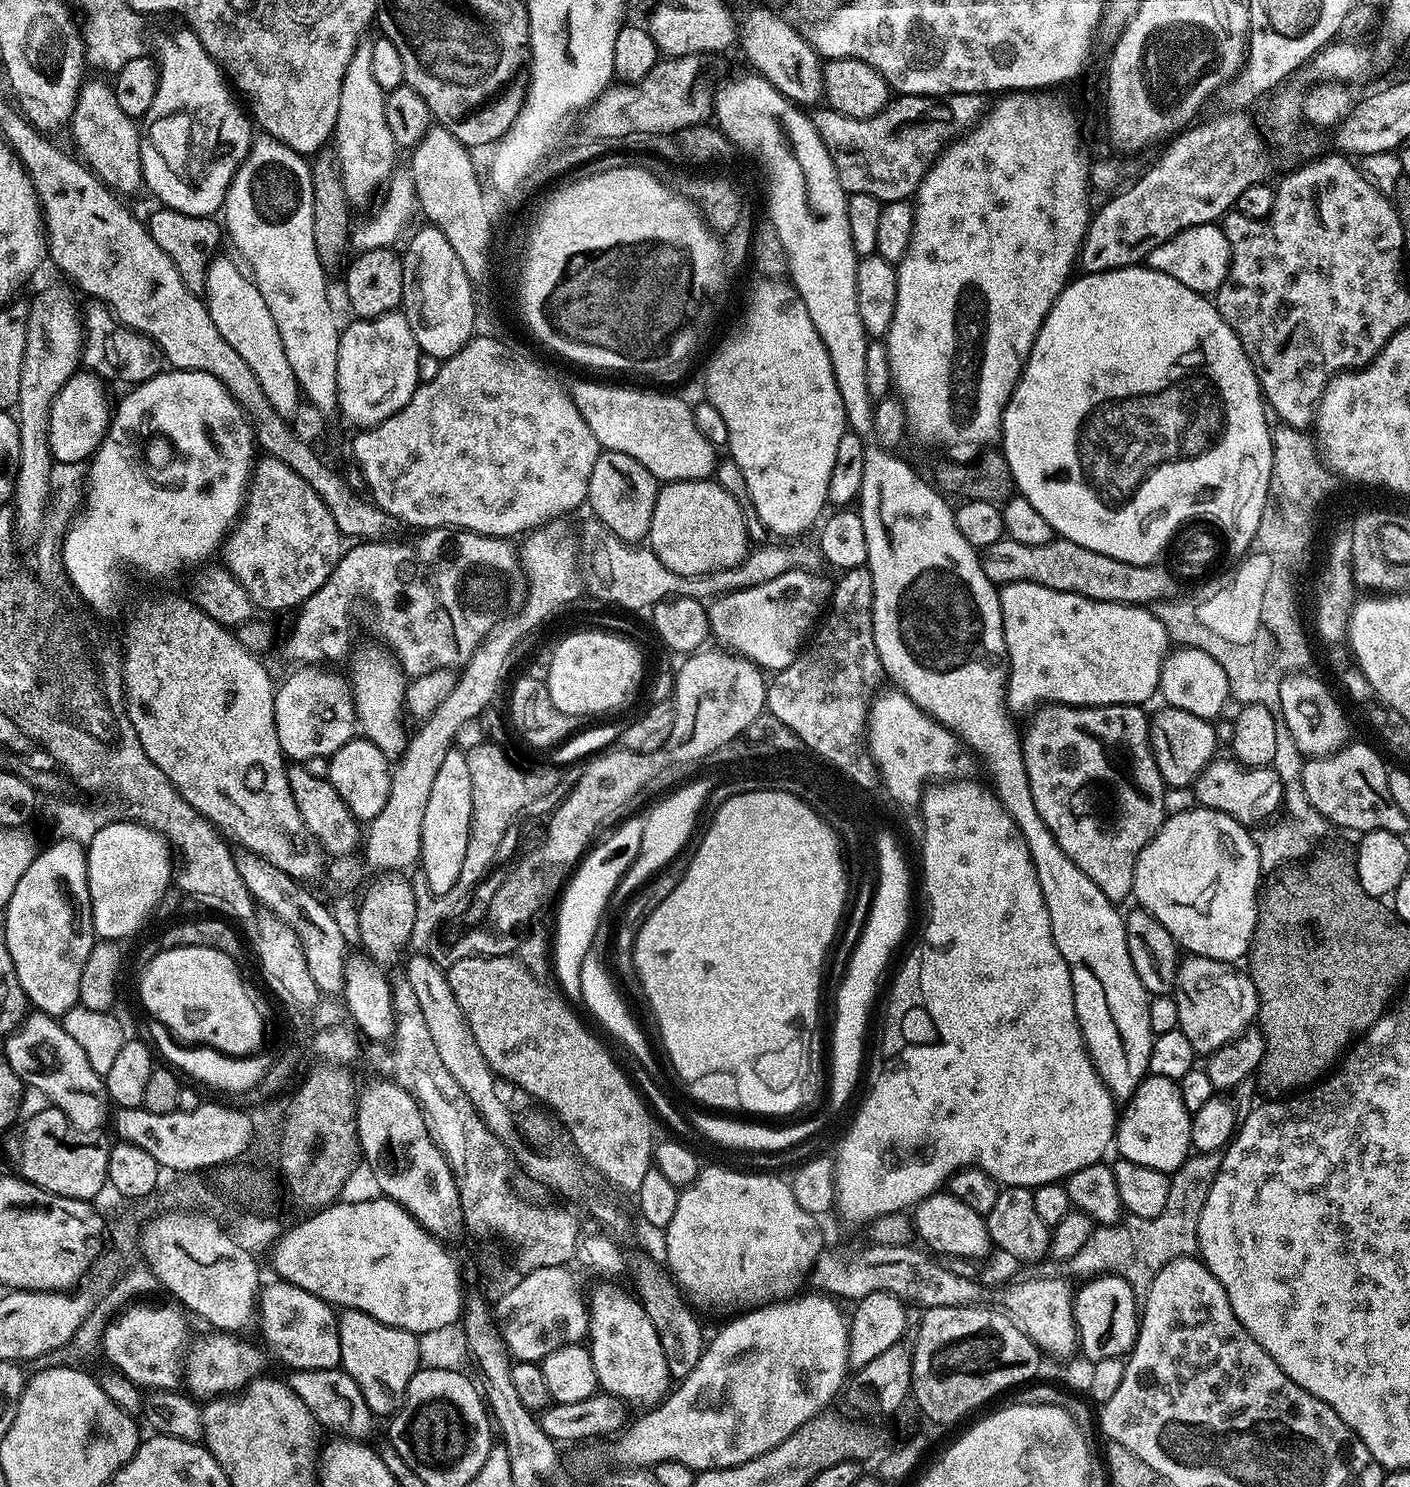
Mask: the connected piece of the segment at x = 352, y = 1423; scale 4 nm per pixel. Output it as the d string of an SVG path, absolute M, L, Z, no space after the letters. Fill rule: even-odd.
M343 1367L319 1370L302 1368L287 1374L289 1376L286 1376L286 1382L294 1390L294 1394L302 1398L306 1410L310 1410L321 1429L329 1428L332 1434L353 1440L363 1441L368 1438L364 1436L372 1432L372 1411L370 1406L366 1406L366 1398L362 1398L362 1390L358 1390L358 1382L354 1382L354 1378L350 1378L350 1374L346 1374Z

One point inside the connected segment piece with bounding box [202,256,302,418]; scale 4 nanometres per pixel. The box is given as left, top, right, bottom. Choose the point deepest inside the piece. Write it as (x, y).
(235, 305)

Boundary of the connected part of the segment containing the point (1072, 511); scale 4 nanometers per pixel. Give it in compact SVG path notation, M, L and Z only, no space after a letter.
M1147 266L1115 268L1109 272L1077 275L1065 284L1060 296L1052 303L1038 330L1038 338L1034 338L1028 361L1020 371L1020 380L1004 405L1004 416L1000 419L1004 440L1002 451L1012 471L1015 491L1026 497L1030 506L1034 506L1034 510L1050 522L1057 537L1064 537L1100 555L1108 555L1118 562L1155 565L1185 525L1213 520L1222 536L1224 531L1226 552L1240 558L1248 551L1254 534L1258 534L1258 522L1262 522L1262 514L1270 504L1268 487L1274 484L1274 432L1268 429L1267 415L1255 366L1250 362L1242 342L1238 342L1234 330L1230 330L1222 314L1218 314L1215 303L1205 293L1190 290L1190 286L1182 286L1178 278L1170 278L1170 274L1162 274Z

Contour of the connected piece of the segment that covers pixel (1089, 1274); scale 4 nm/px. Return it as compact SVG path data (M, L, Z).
M1220 1152L1189 1155L1188 1161L1178 1171L1171 1173L1170 1194L1166 1197L1166 1206L1163 1208L1162 1214L1158 1214L1149 1220L1134 1216L1119 1224L1093 1227L1090 1238L1086 1238L1086 1246L1082 1246L1082 1250L1078 1250L1078 1254L1074 1254L1074 1258L1063 1261L1062 1268L1069 1272L1067 1275L1069 1277L1084 1276L1080 1278L1095 1278L1105 1274L1117 1276L1132 1287L1137 1298L1145 1296L1150 1290L1150 1282L1154 1282L1158 1270L1162 1270L1162 1266L1166 1266L1166 1262L1174 1262L1183 1256L1197 1255L1200 1247L1198 1218L1202 1218L1202 1206L1206 1206L1210 1186L1214 1186L1214 1178L1220 1169L1220 1158Z

